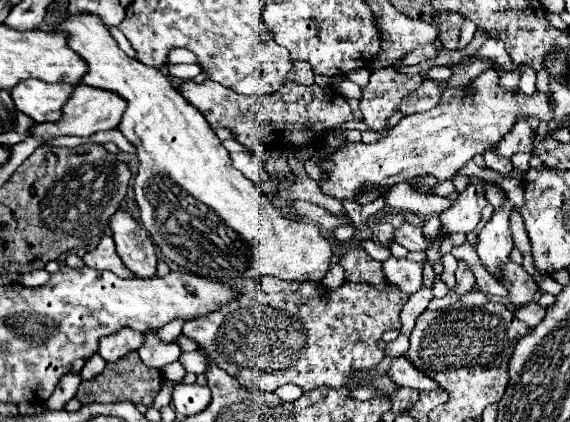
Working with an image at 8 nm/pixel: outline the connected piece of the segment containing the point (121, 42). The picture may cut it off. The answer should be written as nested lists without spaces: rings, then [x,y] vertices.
[[[110,28],[110,34],[114,36],[114,40],[118,42],[118,46],[120,46],[120,48],[130,56],[130,58],[134,58],[134,56],[136,56],[136,54],[134,54],[134,50],[132,50],[132,46],[130,46],[130,42],[126,40],[126,36],[124,36],[118,28]]]

